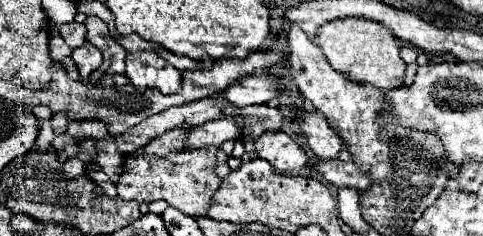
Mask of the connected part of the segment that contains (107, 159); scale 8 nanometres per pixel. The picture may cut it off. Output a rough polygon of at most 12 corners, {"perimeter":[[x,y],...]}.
{"perimeter":[[100,153],[97,164],[116,185],[123,170],[122,156],[118,153]]}

